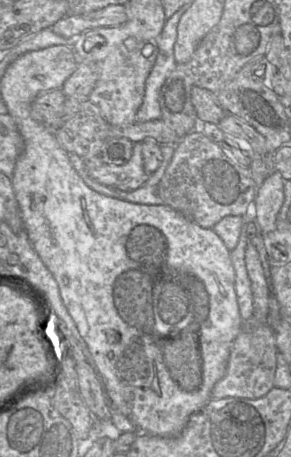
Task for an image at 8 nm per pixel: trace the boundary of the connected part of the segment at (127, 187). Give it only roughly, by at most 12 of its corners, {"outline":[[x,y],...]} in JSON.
{"outline":[[142,142],[126,164],[103,164],[90,177],[121,191],[134,191],[149,175]]}

